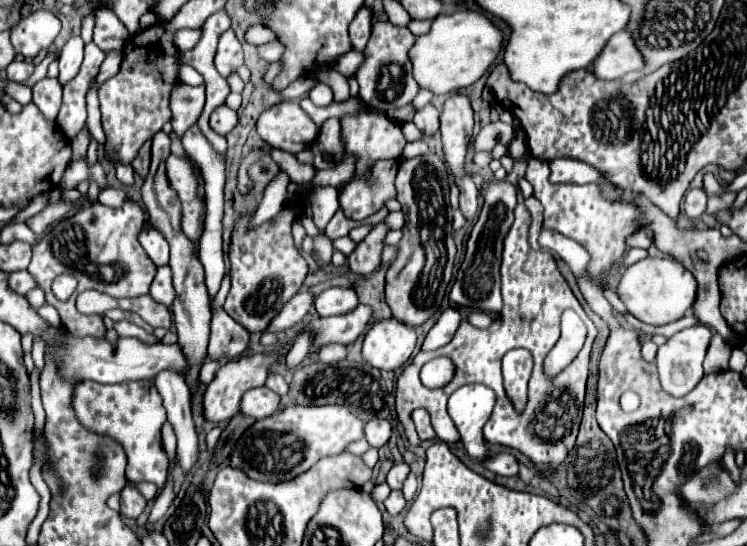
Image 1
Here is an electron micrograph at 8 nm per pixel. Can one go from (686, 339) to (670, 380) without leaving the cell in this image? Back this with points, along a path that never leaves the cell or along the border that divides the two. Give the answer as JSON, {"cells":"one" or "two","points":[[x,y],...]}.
{"cells":"one","points":[[676,339],[666,376]]}

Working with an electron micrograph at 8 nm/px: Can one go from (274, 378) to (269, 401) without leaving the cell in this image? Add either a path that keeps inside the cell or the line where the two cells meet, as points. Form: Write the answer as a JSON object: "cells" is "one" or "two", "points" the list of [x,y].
{"cells":"two","points":[[266,385],[267,388],[270,388],[273,392],[276,392],[282,399]]}

